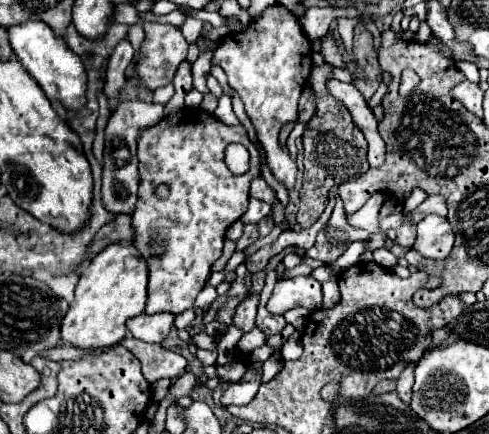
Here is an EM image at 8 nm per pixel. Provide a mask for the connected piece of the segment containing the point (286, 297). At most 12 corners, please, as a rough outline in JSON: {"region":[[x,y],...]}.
{"region":[[314,278],[278,280],[266,304],[270,314],[296,306],[316,310],[322,290]]}

